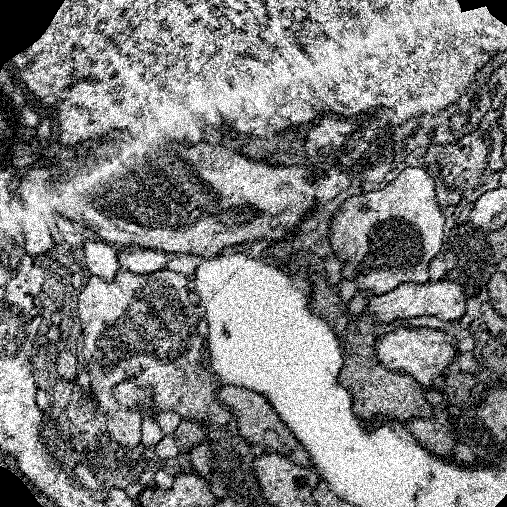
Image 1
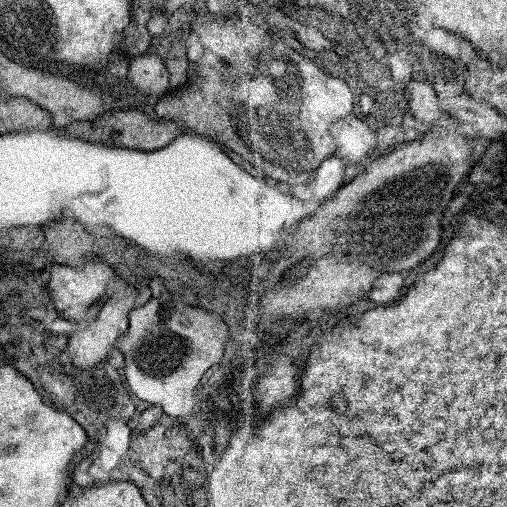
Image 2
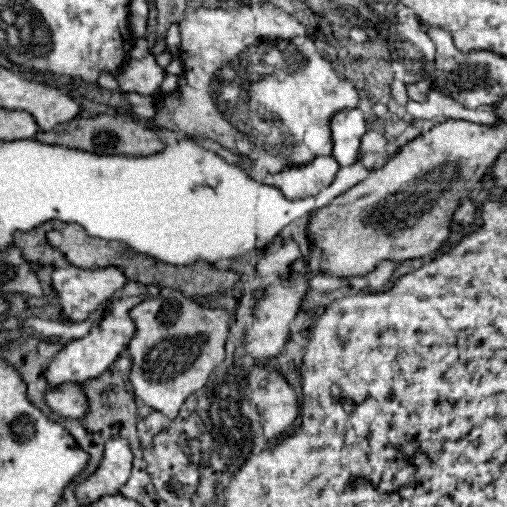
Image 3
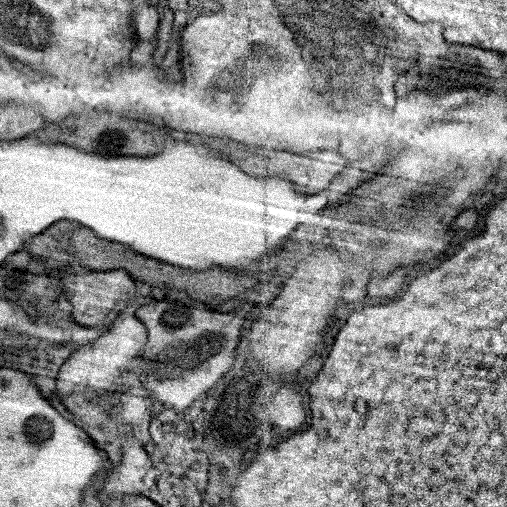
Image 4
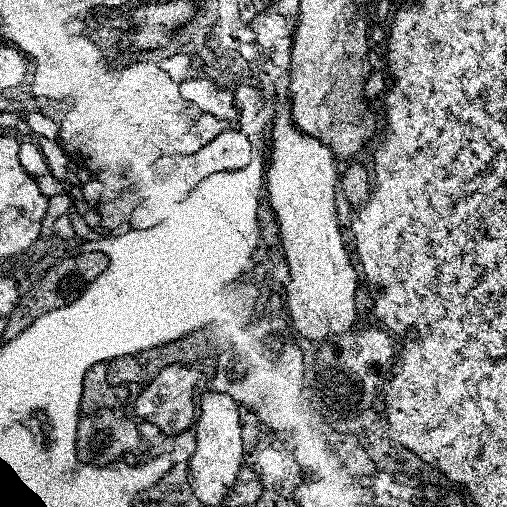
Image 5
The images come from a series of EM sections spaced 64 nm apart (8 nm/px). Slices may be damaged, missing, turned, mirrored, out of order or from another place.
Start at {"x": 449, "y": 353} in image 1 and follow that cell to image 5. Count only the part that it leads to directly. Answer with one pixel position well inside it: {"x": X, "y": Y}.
{"x": 167, "y": 402}

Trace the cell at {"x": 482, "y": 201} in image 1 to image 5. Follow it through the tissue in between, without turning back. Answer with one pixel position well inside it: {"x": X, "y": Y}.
{"x": 319, "y": 501}

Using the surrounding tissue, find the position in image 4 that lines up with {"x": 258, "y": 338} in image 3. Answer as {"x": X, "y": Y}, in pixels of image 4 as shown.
{"x": 274, "y": 345}

